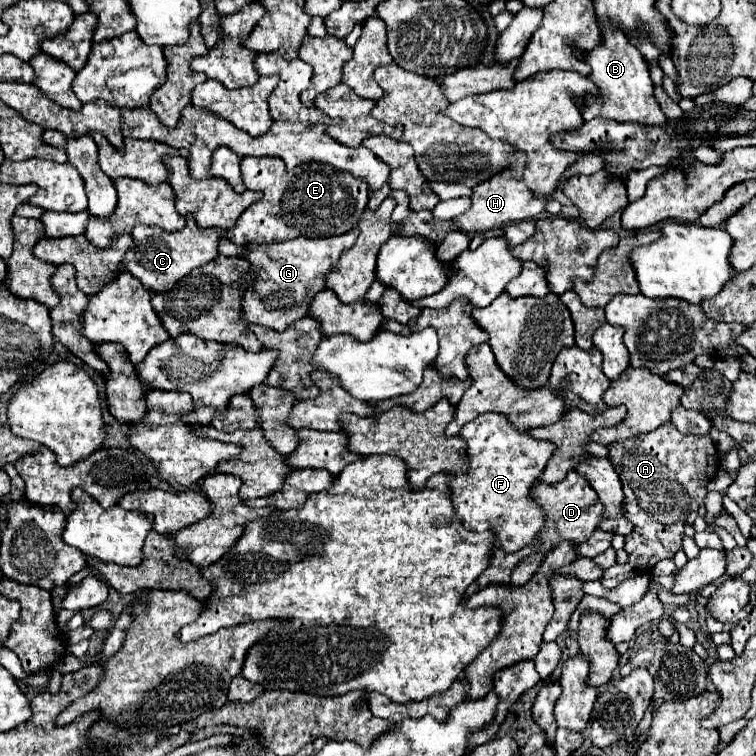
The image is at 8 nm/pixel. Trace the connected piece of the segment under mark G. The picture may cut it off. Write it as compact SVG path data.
M353 227L349 233L329 239L293 239L273 245L247 245L247 261L257 273L255 285L245 293L245 319L249 323L265 325L277 331L289 329L295 321L309 315L313 297L327 287L327 273L339 263L341 253L353 247L359 229Z

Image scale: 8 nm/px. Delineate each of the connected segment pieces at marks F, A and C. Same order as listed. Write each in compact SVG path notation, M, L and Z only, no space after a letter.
M483 413L481 417L469 421L469 425L465 425L459 435L467 441L467 457L469 457L467 463L469 471L457 473L451 481L453 503L459 513L459 519L473 531L485 531L487 527L493 529L497 535L497 545L501 545L509 553L515 553L525 545L531 545L547 523L547 511L533 499L531 489L557 447L551 441L535 439L529 431L515 429L515 425L511 425L509 417L503 413Z
M673 423L661 425L661 429L655 429L653 433L629 439L629 441L615 441L609 445L609 459L615 465L623 491L625 491L625 515L633 521L635 529L625 537L625 551L629 553L629 565L637 573L649 571L657 561L673 557L681 549L683 541L683 527L687 521L687 515L701 507L705 503L707 495L707 483L713 479L713 475L719 469L719 453L713 445L709 435L683 435L675 429Z
M185 217L187 225L177 231L177 233L165 233L163 229L157 227L147 227L147 225L135 225L131 237L135 243L135 249L129 249L121 265L133 273L149 291L153 293L165 293L169 291L179 279L189 275L193 269L207 265L219 255L219 241L227 237L225 229L219 227L207 227L201 229L197 227L193 217Z

